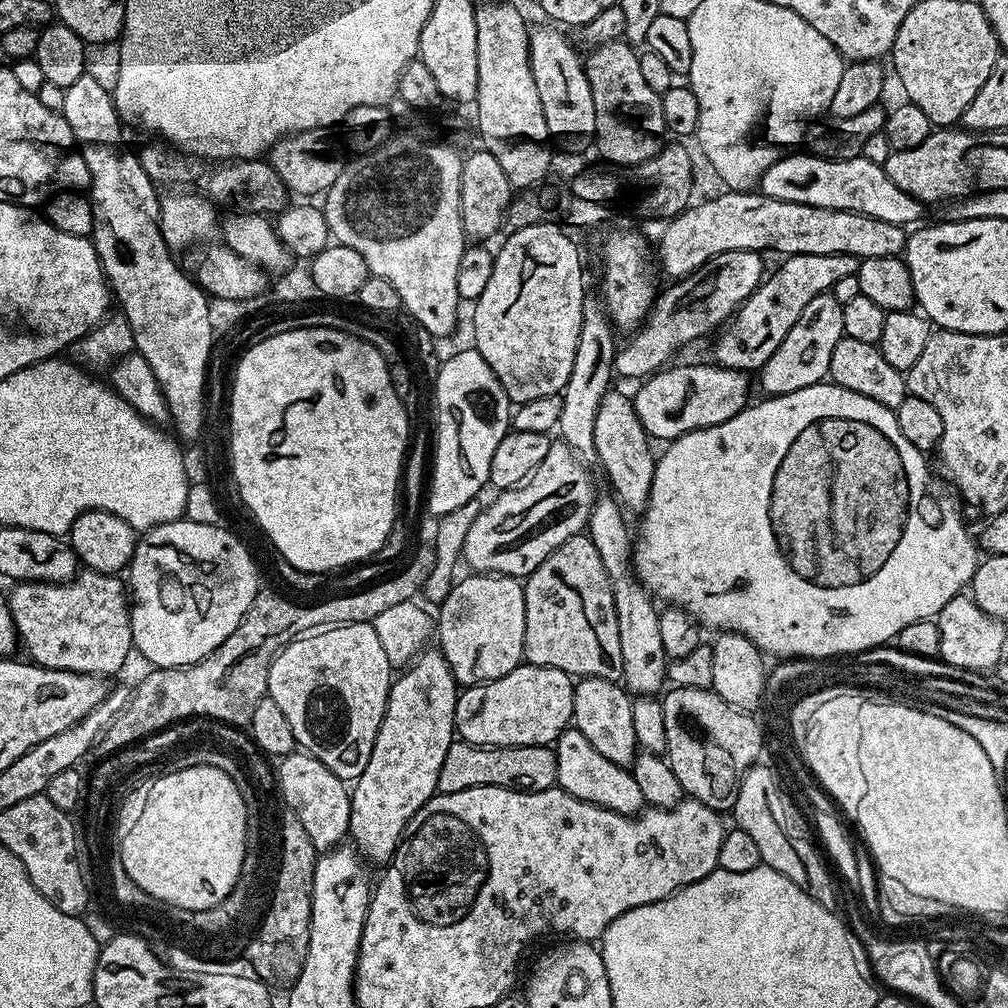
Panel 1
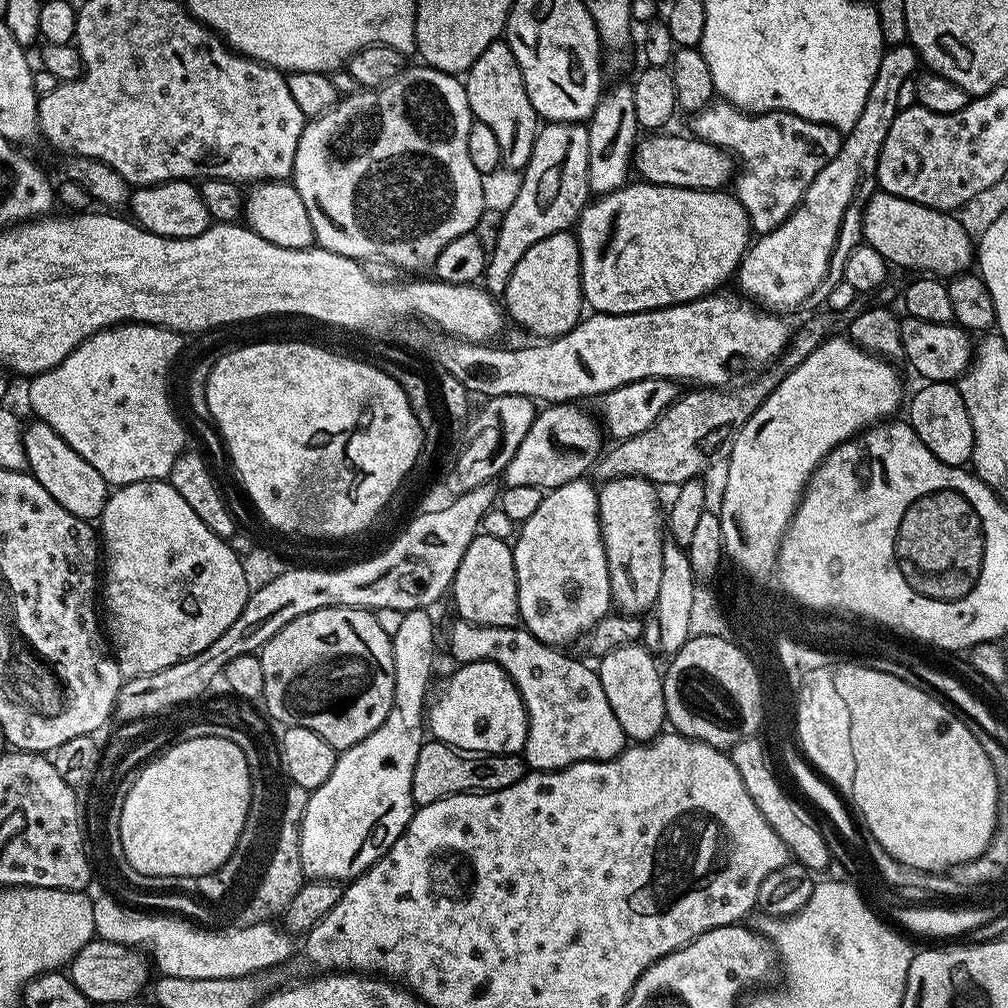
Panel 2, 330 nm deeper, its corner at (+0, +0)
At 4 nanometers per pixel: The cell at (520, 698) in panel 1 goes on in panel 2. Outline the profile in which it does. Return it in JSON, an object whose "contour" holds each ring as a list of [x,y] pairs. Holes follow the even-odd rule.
{"contour":[[[489,660],[462,664],[448,680],[448,685],[426,708],[426,728],[431,739],[440,740],[465,754],[523,753],[528,733],[528,715],[514,682]]]}

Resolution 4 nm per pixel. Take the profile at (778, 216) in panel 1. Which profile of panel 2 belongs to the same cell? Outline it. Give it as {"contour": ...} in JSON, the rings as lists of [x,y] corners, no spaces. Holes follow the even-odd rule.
{"contour":[[[628,182],[624,187],[617,189],[616,192],[606,193],[604,195],[597,195],[591,202],[585,204],[583,212],[580,213],[578,221],[578,239],[580,242],[580,289],[584,292],[584,303],[593,313],[609,312],[610,314],[630,314],[631,312],[649,312],[655,308],[668,308],[671,304],[689,304],[692,300],[699,300],[700,297],[706,296],[717,291],[716,288],[719,284],[724,284],[728,279],[733,279],[734,273],[740,267],[740,261],[744,258],[744,253],[748,251],[750,247],[750,225],[748,222],[748,215],[746,210],[742,206],[742,202],[736,200],[735,195],[728,190],[705,190],[702,188],[671,188],[670,186],[662,186],[661,184],[650,184],[647,182]]]}

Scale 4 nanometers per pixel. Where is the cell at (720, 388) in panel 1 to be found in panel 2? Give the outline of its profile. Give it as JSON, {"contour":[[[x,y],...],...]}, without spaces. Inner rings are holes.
{"contour":[[[575,403],[549,404],[541,407],[537,411],[530,430],[526,430],[526,438],[522,438],[522,446],[518,446],[518,450],[514,450],[514,458],[510,458],[510,462],[504,467],[503,483],[507,486],[534,486],[551,490],[571,480],[581,479],[585,475],[584,471],[588,467],[589,471],[601,455],[600,436],[602,437],[601,425],[597,421],[595,424],[591,414],[583,412]]]}

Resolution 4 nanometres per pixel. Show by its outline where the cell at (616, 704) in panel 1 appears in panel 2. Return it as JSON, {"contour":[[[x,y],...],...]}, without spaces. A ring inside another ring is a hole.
{"contour":[[[581,478],[571,480],[562,486],[545,491],[542,502],[538,505],[538,510],[534,510],[534,514],[530,514],[530,518],[522,521],[518,528],[518,535],[512,544],[512,557],[514,558],[514,570],[516,571],[516,581],[518,582],[518,610],[520,611],[519,623],[527,632],[534,634],[534,638],[538,638],[543,644],[551,644],[553,646],[568,646],[564,644],[572,644],[579,641],[585,634],[592,629],[597,622],[604,616],[609,615],[610,609],[613,607],[612,591],[610,590],[610,570],[608,569],[608,555],[604,549],[602,542],[602,534],[600,533],[600,519],[598,518],[598,498],[596,497],[597,489],[591,488],[587,484],[587,479]]]}

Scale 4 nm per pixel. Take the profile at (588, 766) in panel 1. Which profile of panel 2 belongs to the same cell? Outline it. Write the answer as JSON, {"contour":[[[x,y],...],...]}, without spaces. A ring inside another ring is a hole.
{"contour":[[[459,618],[453,619],[452,633],[448,636],[448,652],[456,659],[457,665],[473,664],[479,660],[489,660],[498,666],[502,666],[502,670],[514,682],[514,686],[518,690],[518,694],[524,703],[524,709],[528,715],[528,733],[526,734],[526,742],[522,759],[529,769],[537,772],[557,772],[559,768],[565,768],[571,764],[578,762],[586,762],[587,760],[613,760],[617,754],[623,752],[626,747],[626,737],[622,726],[618,722],[618,718],[614,718],[614,710],[610,710],[610,702],[606,698],[606,690],[602,690],[602,682],[600,681],[599,671],[595,667],[592,668],[588,664],[583,664],[580,660],[575,660],[572,656],[567,656],[567,651],[561,650],[559,647],[551,644],[543,644],[538,638],[534,638],[534,634],[530,634],[522,626],[513,626],[511,628],[498,628],[496,626],[478,626],[471,624]]]}

